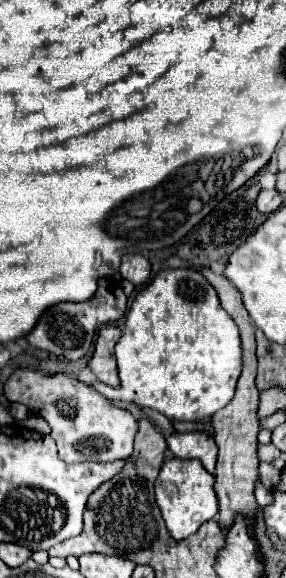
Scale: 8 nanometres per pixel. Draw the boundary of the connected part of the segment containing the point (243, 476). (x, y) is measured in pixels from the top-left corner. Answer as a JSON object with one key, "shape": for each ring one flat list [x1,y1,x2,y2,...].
{"shape":[[199,268,199,272,207,278,207,282,217,290,221,306,229,312,229,316,235,320,235,324,239,326,241,332,241,342,243,342,243,372,239,376,237,382,237,390,233,400,221,408,219,412,215,412,211,416,211,424,213,428,217,428,217,432,213,434,217,446,219,446,219,458,217,458,217,470,215,470,215,492,219,498,219,522,223,524,223,528,229,528,233,524,235,514,245,514,251,522,249,526,255,528,255,482,259,478,257,472,257,432,259,432,259,420,257,420,257,406,259,406,259,390,255,388,255,376,257,376,257,358,255,358,255,334,253,334,253,322,243,306,241,294,237,292,237,288,233,288,233,284,229,284,229,280,225,280,225,276,215,274,211,268]]}

